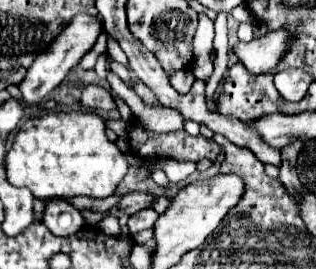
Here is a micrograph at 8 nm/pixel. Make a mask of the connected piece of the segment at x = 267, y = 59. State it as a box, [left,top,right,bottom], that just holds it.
[235,30,293,76]

